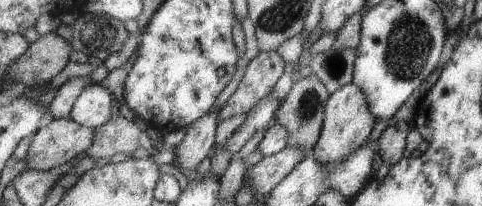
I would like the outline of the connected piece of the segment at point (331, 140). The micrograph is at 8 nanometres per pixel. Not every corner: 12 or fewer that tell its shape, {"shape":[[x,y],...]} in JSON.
{"shape":[[352,83],[329,96],[314,149],[337,165],[363,147],[377,118]]}

